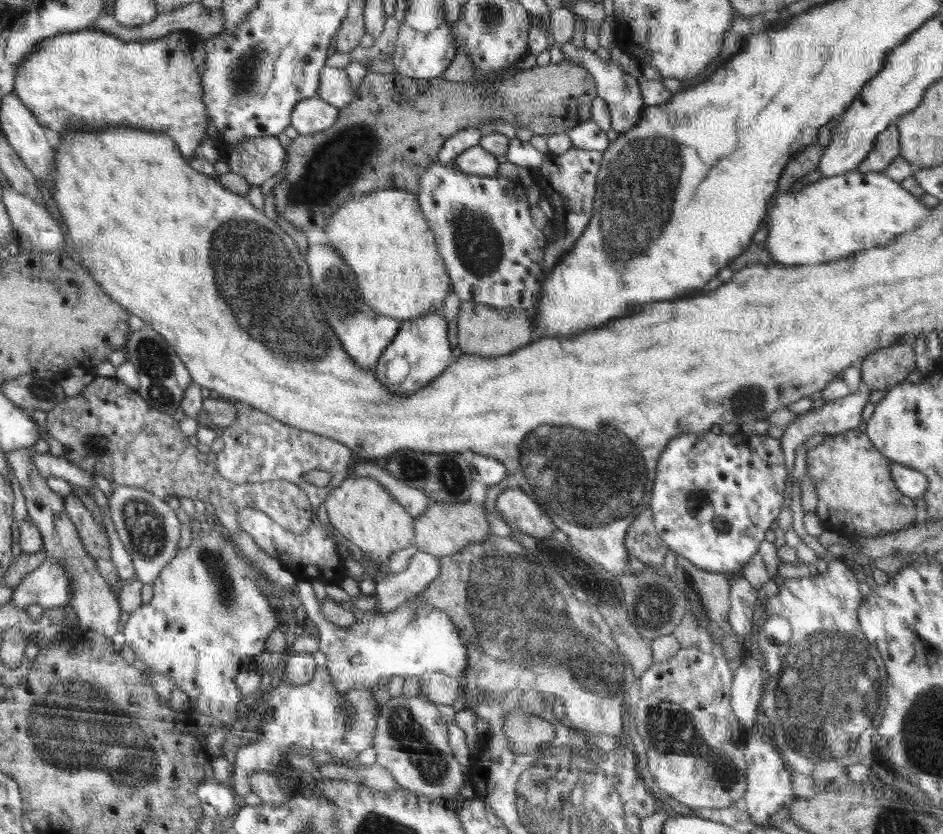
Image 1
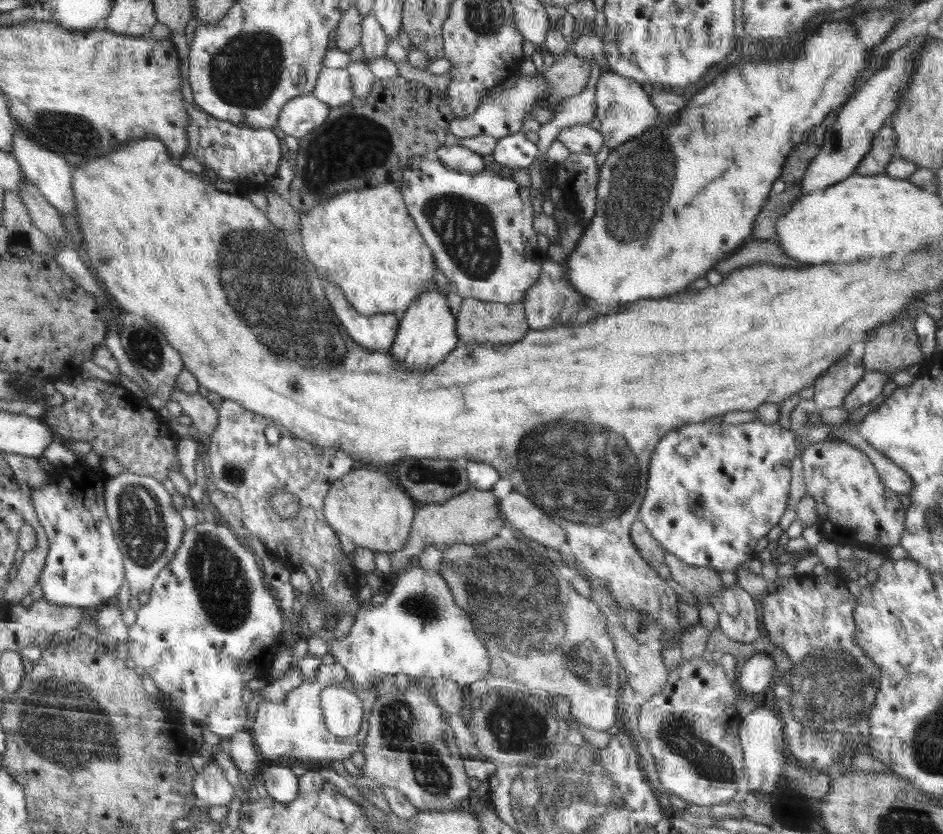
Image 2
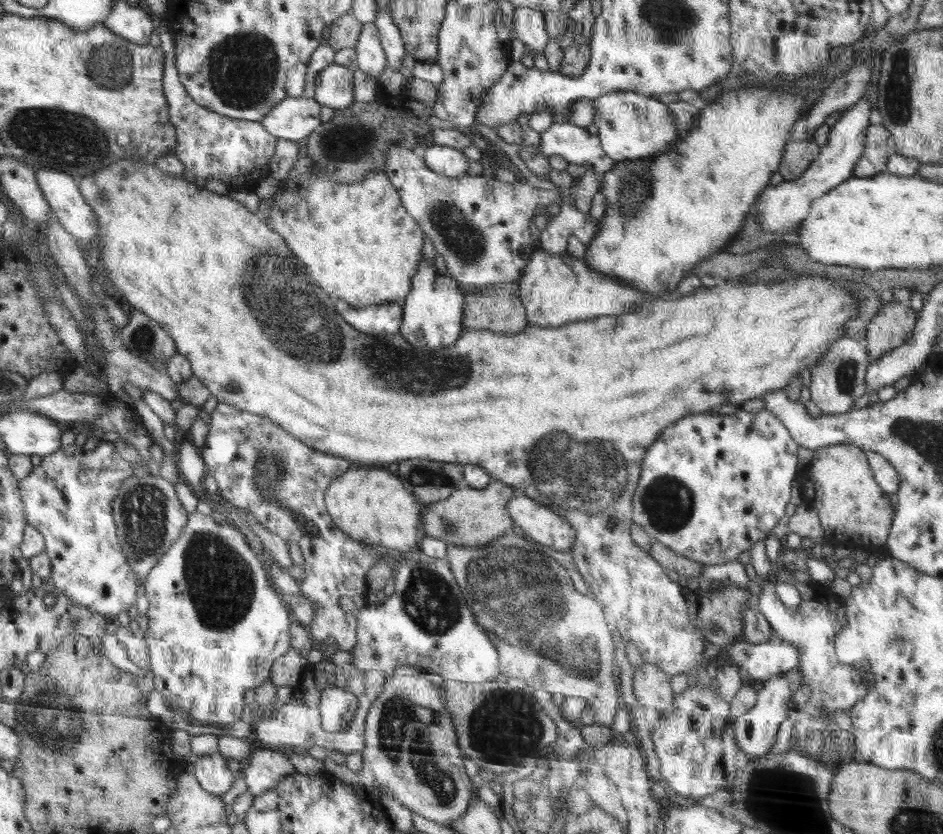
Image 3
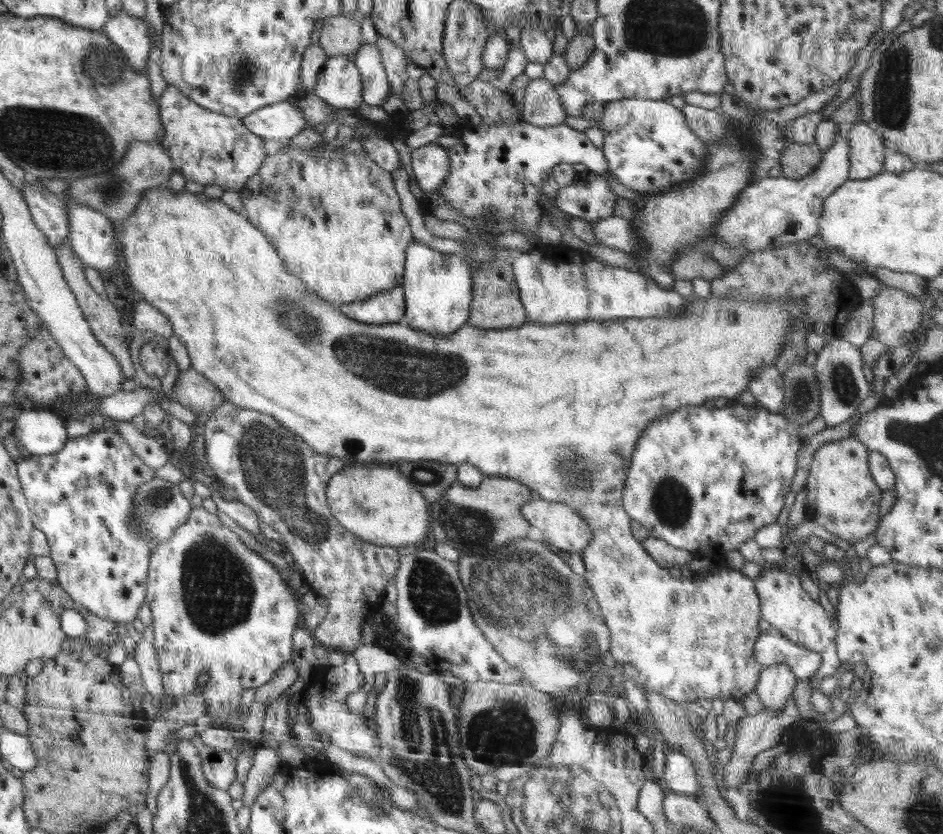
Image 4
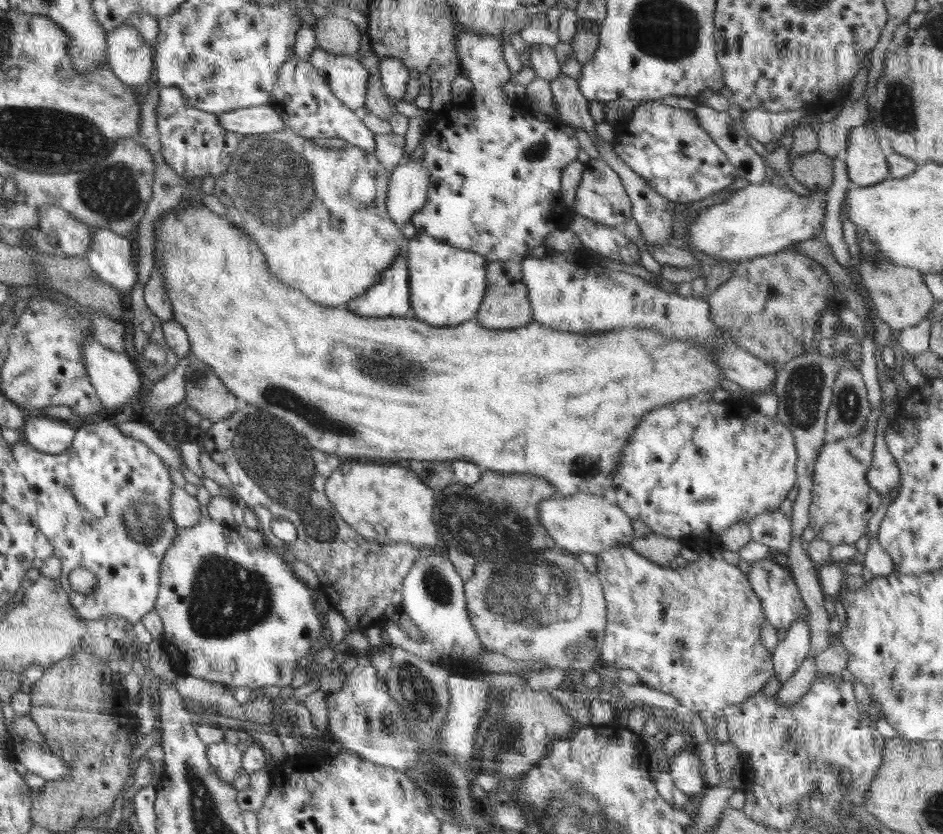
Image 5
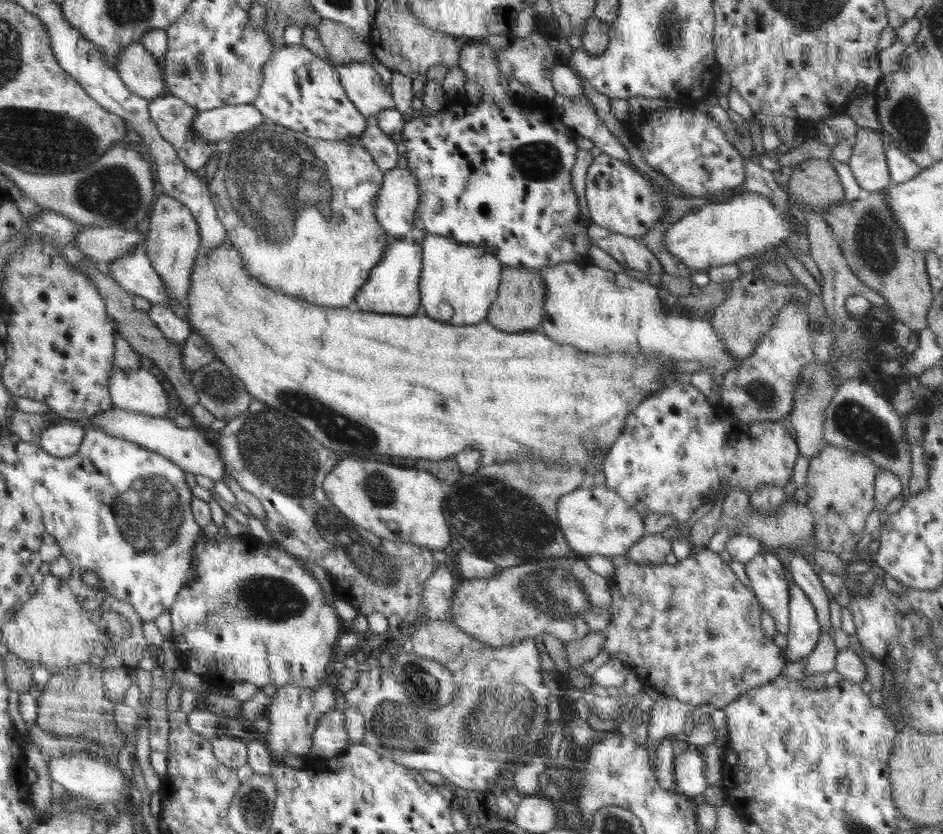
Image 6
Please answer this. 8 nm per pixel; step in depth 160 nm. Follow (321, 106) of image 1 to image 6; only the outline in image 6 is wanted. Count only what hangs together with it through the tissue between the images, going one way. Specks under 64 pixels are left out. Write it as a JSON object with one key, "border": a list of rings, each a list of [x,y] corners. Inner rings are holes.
{"border":[[[239,104],[234,106],[213,108],[211,111],[198,113],[193,120],[193,126],[191,126],[191,129],[195,134],[193,137],[200,137],[202,140],[208,141],[209,143],[218,142],[218,140],[227,143],[232,140],[232,138],[238,136],[241,132],[250,131],[255,127],[258,127],[264,121],[265,118],[263,117],[263,113],[261,113],[253,104]]]}

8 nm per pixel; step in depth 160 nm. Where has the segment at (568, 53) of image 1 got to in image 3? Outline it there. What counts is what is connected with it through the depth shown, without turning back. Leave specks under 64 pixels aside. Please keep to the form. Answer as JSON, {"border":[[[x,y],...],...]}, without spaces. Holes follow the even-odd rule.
{"border":[[[634,91],[609,92],[593,100],[594,124],[598,128],[601,147],[614,162],[650,159],[673,147],[680,134],[667,104],[657,97]]]}

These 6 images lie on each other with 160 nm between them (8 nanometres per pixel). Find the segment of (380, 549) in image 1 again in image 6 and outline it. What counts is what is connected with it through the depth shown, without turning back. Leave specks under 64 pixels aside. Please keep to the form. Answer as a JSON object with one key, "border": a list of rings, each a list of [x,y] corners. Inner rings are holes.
{"border":[[[358,458],[337,462],[323,480],[323,488],[332,504],[357,526],[384,540],[417,544],[432,551],[442,550],[450,542],[450,529],[443,513],[446,487],[441,480],[424,470],[398,468],[378,460]]]}

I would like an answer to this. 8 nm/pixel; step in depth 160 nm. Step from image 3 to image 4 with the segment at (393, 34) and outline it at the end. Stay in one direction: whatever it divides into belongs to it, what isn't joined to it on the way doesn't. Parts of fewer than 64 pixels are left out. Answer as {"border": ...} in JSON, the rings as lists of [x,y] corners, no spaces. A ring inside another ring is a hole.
{"border":[[[378,37],[375,45],[380,52],[380,60],[387,74],[391,93],[400,96],[404,82],[408,79],[406,66],[409,61],[404,56],[402,47],[388,37]]]}

